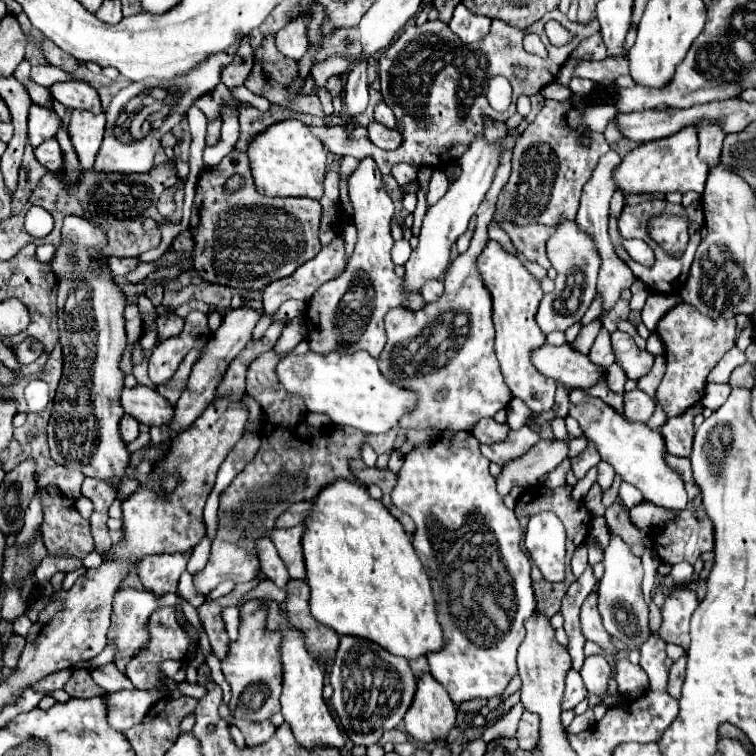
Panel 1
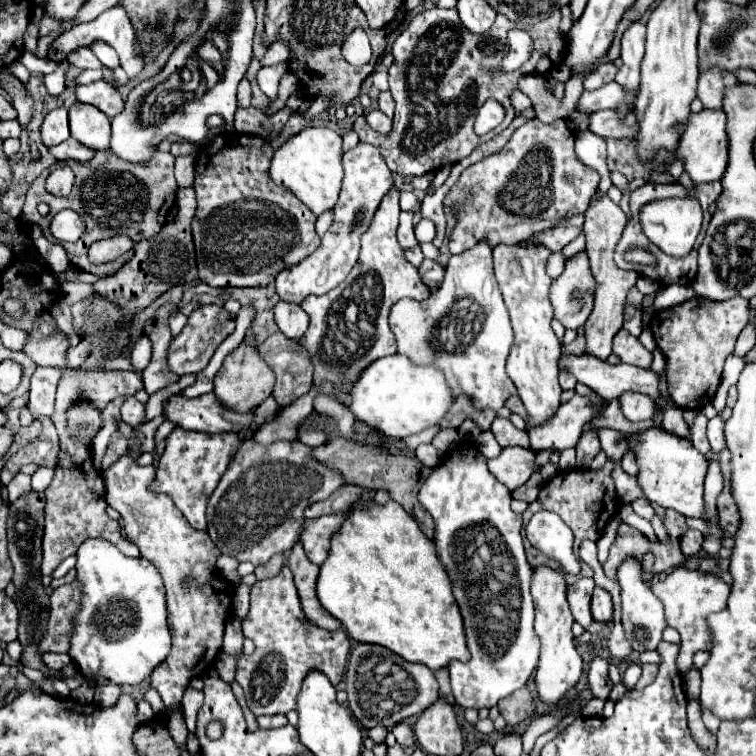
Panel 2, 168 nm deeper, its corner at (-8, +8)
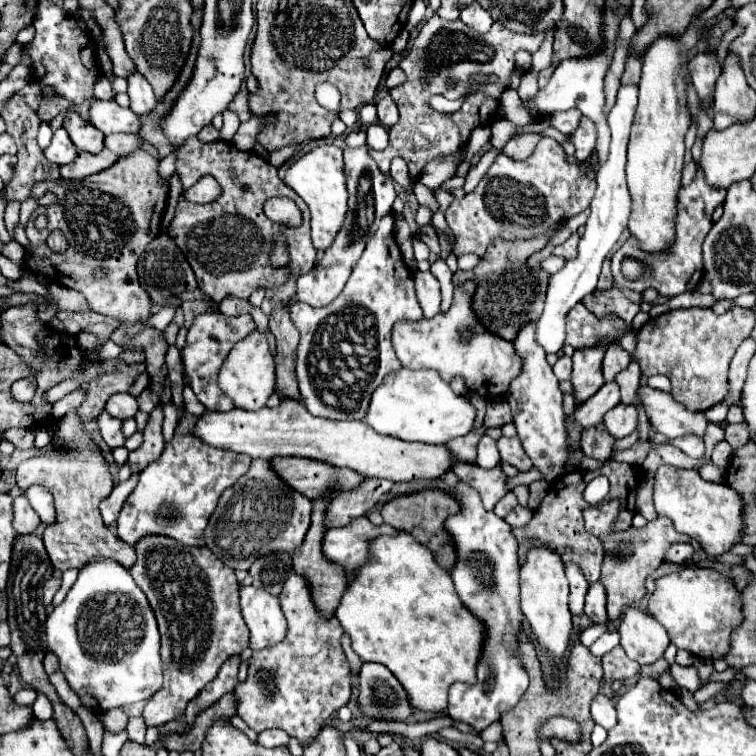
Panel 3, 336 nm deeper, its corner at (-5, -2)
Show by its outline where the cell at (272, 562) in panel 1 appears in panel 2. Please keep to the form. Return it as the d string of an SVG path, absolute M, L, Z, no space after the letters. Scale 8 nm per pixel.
M282 568L278 576L262 580L252 586L250 612L242 618L242 632L256 646L252 656L242 656L236 666L236 682L252 696L252 712L262 714L286 714L296 708L296 696L302 680L310 668L318 668L336 686L342 676L350 654L350 638L346 632L324 632L312 628L304 620L296 586L292 582L290 568Z

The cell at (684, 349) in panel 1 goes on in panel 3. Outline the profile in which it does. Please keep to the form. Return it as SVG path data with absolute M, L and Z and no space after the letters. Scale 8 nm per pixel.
M731 306L725 314L715 314L711 308L671 310L651 318L637 332L637 346L631 360L637 360L643 376L663 374L671 380L671 396L689 410L703 412L729 394L727 370L737 346L751 334L755 312L743 306Z

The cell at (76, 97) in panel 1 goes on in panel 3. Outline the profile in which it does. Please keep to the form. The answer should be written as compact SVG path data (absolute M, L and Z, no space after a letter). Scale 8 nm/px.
M105 100L91 102L91 124L99 128L103 134L141 132L139 116L131 108L121 108L117 102L105 102Z

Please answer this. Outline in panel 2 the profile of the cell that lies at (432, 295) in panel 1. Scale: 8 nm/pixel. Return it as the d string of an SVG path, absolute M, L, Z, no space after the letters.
M424 260L420 266L420 276L422 276L424 284L428 284L428 288L434 292L436 288L440 288L440 284L444 280L444 268L434 260Z

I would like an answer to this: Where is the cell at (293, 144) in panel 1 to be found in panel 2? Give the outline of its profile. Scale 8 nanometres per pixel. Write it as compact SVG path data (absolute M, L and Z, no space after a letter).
M308 126L296 136L290 136L278 150L274 150L270 162L270 178L274 184L288 188L296 198L300 198L316 216L324 210L334 208L342 184L342 136L330 128Z

